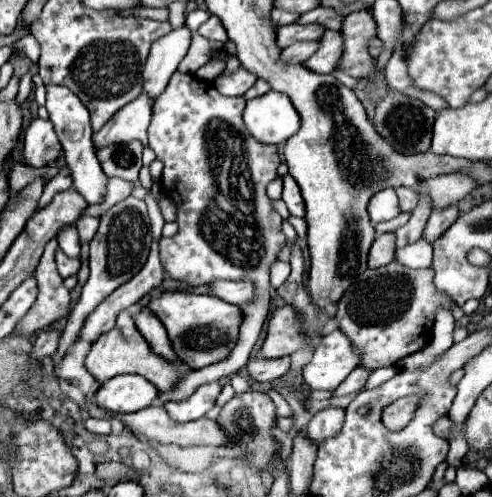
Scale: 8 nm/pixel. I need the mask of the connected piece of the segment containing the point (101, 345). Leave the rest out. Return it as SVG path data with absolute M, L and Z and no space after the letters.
M122 310L118 314L116 326L92 344L90 354L86 356L86 368L100 382L110 380L110 378L120 376L120 374L140 374L140 376L146 376L146 380L150 380L160 392L172 390L176 386L176 382L180 382L180 378L186 372L184 362L180 362L180 360L170 362L170 360L166 360L166 358L152 352L152 348L144 340L144 336L140 336L140 332L136 330L134 320L132 320L128 310Z

